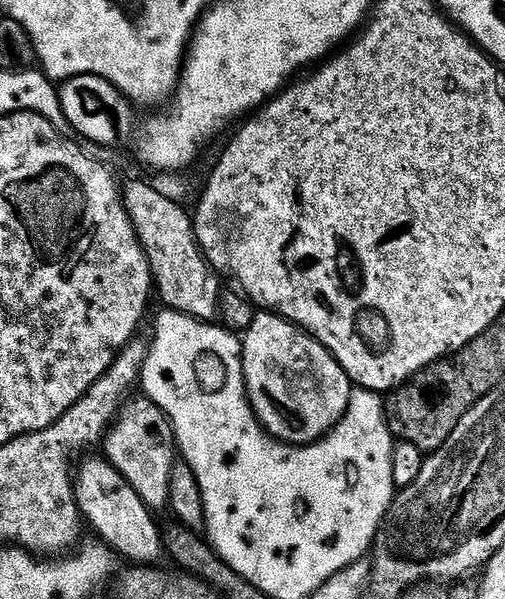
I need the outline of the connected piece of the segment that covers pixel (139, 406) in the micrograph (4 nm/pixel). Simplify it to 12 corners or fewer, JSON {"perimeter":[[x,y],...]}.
{"perimeter":[[146,395],[124,404],[105,457],[148,509],[166,510],[175,429]]}

